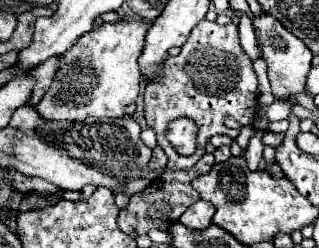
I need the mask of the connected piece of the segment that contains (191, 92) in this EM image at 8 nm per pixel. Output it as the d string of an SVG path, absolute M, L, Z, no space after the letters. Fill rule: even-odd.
M202 19L190 33L188 41L182 45L180 55L164 59L158 75L148 79L144 93L144 117L150 127L154 127L158 145L168 155L168 169L188 169L202 155L208 137L216 133L230 135L236 139L238 129L224 125L224 117L236 119L240 125L250 125L258 109L258 79L252 69L250 57L242 51L238 43L238 27L234 23L218 25L216 21ZM180 117L188 117L198 127L196 151L188 157L176 153L172 143L166 139L168 123Z

